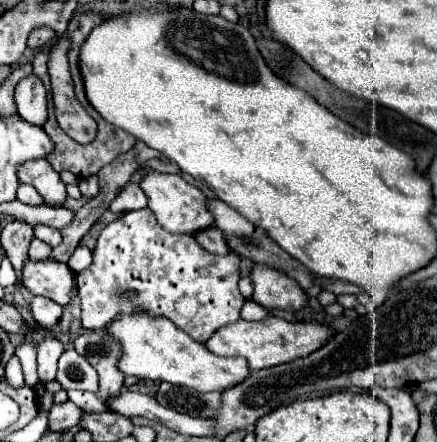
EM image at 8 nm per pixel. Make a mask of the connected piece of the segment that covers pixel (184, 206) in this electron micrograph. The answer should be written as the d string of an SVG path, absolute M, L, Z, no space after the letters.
M149 171L141 181L141 189L149 197L147 207L153 211L159 225L165 227L165 231L177 233L177 235L181 235L181 233L195 235L205 227L213 227L213 215L209 213L209 209L205 209L205 201L207 201L205 193L201 189L197 189L195 185L187 183L181 175L167 175L167 173Z

